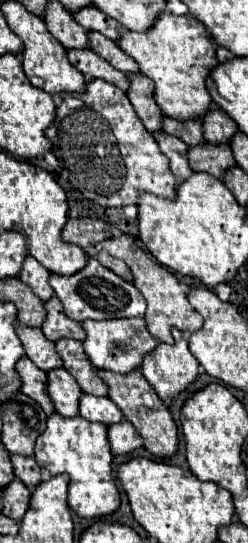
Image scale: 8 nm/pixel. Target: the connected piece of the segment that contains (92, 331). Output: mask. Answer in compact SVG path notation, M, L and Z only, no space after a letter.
M119 318L119 320L105 320L105 322L87 320L87 322L83 322L83 328L87 330L87 338L83 342L85 354L89 356L91 364L99 370L111 370L111 372L119 372L119 374L137 370L137 368L141 368L143 358L149 352L153 352L159 344L159 340L155 340L147 332L143 318Z

